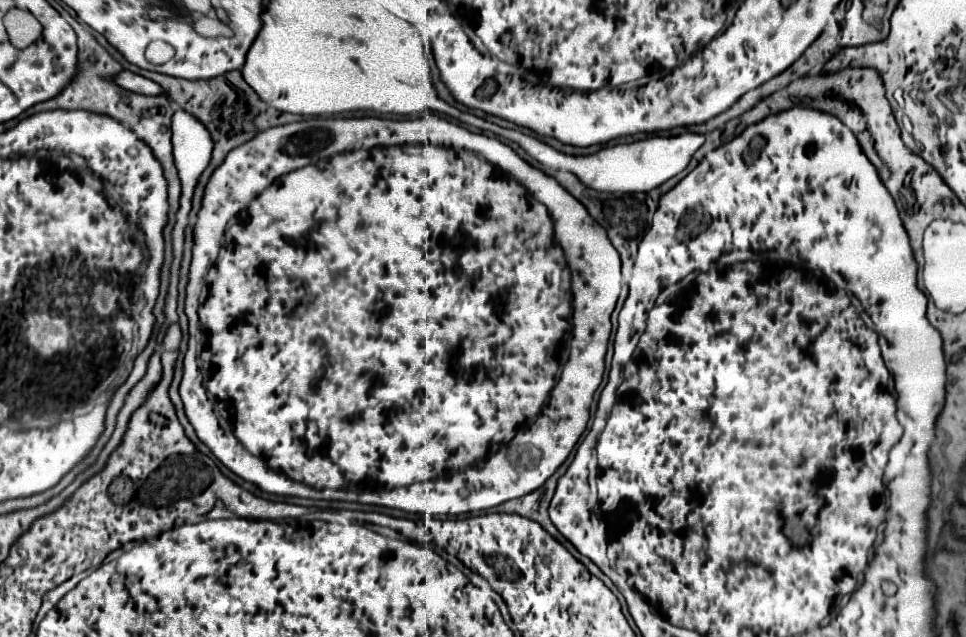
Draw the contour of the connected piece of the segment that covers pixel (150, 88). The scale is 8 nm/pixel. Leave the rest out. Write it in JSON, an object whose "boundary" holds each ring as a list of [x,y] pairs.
{"boundary":[[[122,71],[122,73],[114,75],[112,81],[118,83],[122,89],[128,89],[128,91],[134,91],[134,93],[142,93],[142,95],[160,95],[162,93],[160,85],[156,85],[150,79],[144,79],[140,75],[134,75],[130,71]]]}

